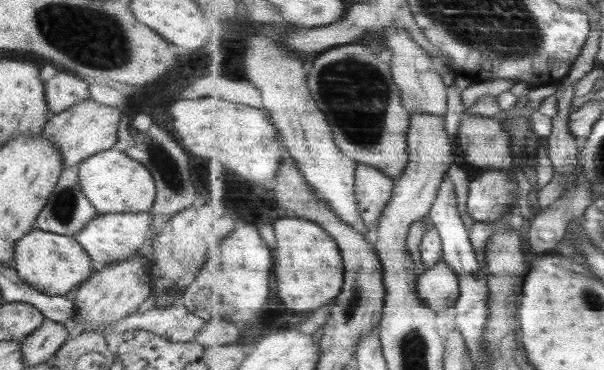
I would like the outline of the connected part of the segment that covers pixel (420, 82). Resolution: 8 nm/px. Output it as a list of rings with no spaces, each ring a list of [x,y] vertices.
[[[393,25],[385,31],[388,47],[393,52],[393,72],[396,84],[402,91],[404,108],[412,115],[434,115],[445,121],[448,113],[448,85],[438,72],[440,60],[420,45],[405,25]]]

